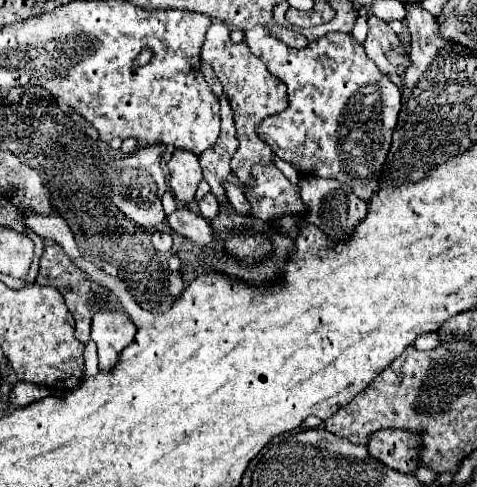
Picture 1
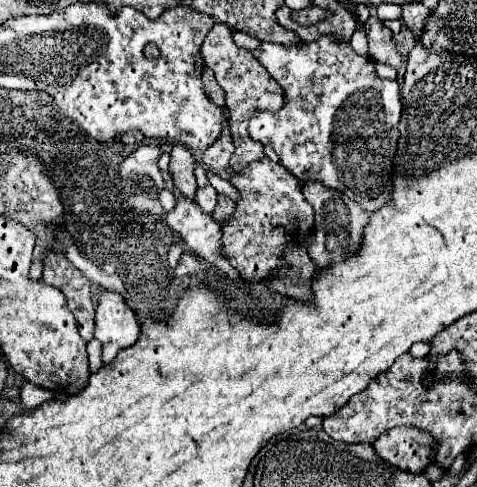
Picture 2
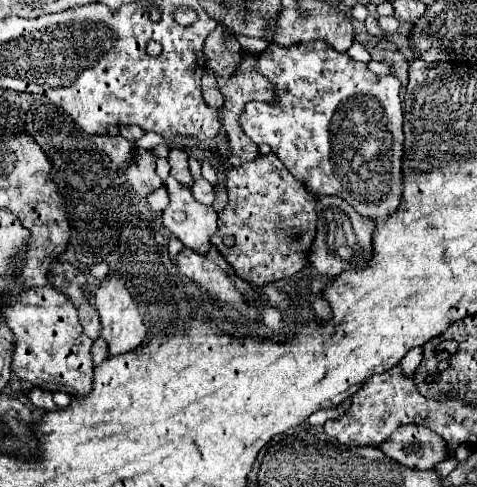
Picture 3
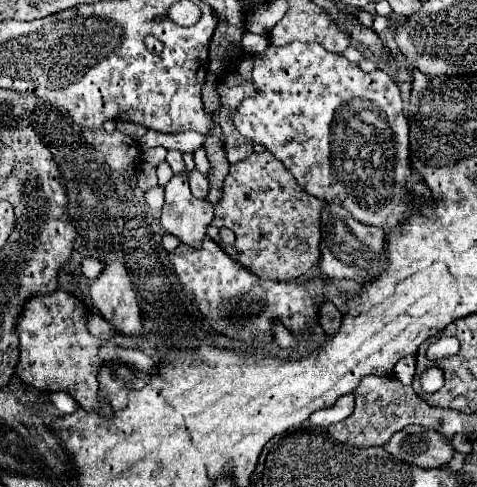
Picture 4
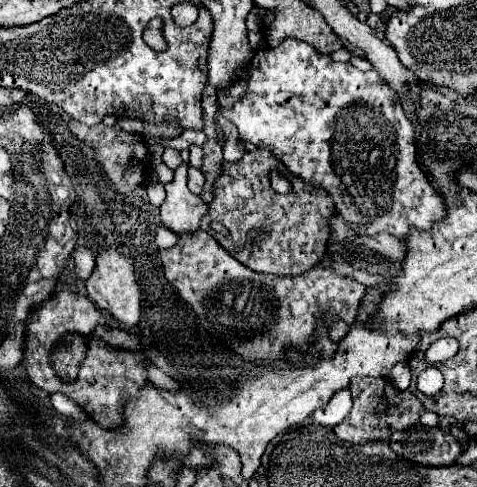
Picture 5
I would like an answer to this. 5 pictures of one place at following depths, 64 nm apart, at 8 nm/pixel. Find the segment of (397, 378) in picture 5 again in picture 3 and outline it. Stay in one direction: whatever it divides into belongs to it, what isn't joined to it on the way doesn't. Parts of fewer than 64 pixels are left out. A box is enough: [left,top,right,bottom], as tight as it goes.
[402,348,424,374]

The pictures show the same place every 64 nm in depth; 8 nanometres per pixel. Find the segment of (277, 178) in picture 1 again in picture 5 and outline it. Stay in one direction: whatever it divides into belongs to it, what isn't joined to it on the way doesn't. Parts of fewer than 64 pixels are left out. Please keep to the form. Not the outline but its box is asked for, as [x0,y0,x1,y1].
[202,150,334,276]

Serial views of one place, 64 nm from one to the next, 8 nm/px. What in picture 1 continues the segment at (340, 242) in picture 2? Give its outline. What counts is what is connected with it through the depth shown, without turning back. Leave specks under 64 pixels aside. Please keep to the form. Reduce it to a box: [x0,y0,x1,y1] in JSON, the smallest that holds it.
[298,176,366,240]

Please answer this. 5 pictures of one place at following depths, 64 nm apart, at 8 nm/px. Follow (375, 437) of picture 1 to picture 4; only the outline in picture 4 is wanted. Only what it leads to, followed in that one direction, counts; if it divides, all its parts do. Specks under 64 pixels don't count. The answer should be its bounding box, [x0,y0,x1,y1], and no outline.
[384,426,454,468]

